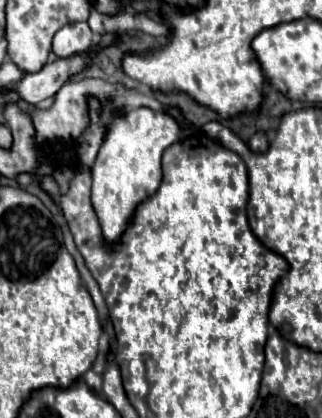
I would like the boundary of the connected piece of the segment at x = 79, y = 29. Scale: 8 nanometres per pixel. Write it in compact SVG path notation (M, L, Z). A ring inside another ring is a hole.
M74 22L62 26L52 42L52 52L58 58L68 58L72 54L84 52L92 46L92 30L86 22Z

